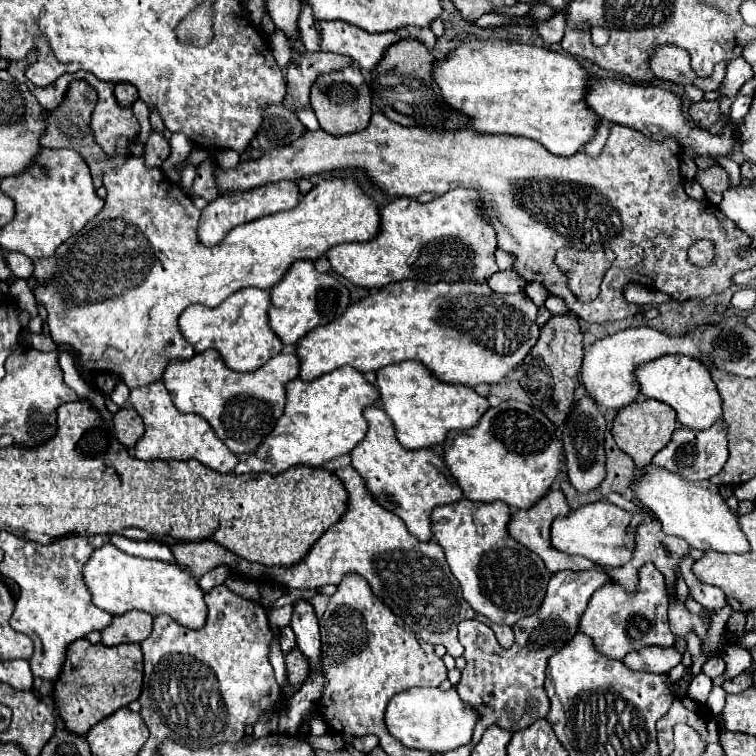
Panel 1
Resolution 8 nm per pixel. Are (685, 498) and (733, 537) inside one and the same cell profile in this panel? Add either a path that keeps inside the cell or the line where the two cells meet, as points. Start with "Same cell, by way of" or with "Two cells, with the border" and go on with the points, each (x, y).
Same cell, by way of (705, 527)

